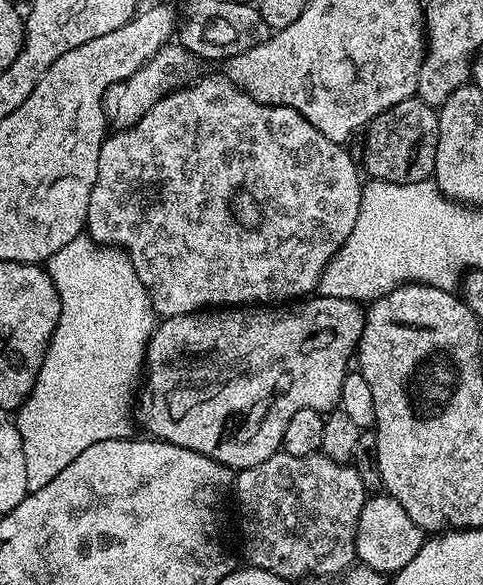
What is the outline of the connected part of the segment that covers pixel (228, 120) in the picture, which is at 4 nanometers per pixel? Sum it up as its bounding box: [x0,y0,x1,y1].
[85,76,363,318]

